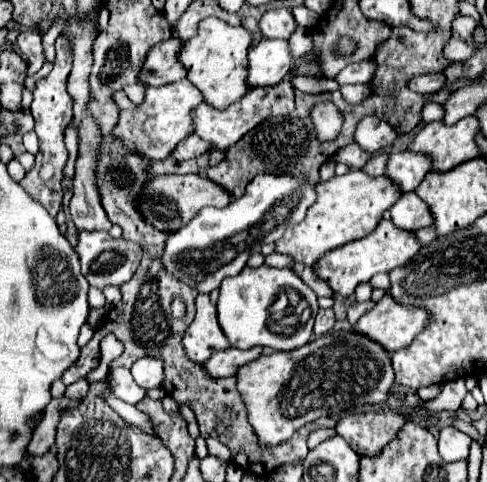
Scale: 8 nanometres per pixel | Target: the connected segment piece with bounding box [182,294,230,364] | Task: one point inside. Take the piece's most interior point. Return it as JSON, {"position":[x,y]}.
{"position":[204,337]}

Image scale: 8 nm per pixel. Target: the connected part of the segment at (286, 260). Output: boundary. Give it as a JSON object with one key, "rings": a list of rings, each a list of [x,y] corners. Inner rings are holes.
{"rings":[[[272,252],[272,254],[268,254],[268,256],[264,258],[264,264],[266,264],[266,266],[284,266],[284,268],[290,268],[290,266],[292,266],[292,258],[290,258],[290,256],[284,256],[284,254]]]}

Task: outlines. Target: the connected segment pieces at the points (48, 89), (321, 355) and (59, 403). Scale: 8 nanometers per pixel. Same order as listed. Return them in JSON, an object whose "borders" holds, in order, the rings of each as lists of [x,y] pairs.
{"borders":[[[[58,38],[56,40],[54,68],[46,78],[40,78],[36,82],[34,100],[30,104],[30,112],[36,120],[34,132],[40,138],[40,152],[36,154],[34,168],[26,174],[26,178],[20,184],[34,200],[38,200],[48,210],[50,216],[56,216],[60,206],[62,206],[62,184],[60,182],[62,182],[64,164],[68,160],[68,150],[64,144],[64,128],[72,122],[72,98],[66,92],[66,82],[68,82],[70,70],[72,70],[72,48],[70,48],[68,40]]],[[[332,332],[326,336],[320,336],[306,346],[292,350],[292,352],[274,352],[272,356],[260,356],[252,360],[250,364],[242,366],[236,372],[236,388],[246,404],[248,420],[260,440],[266,448],[278,446],[280,442],[288,440],[298,428],[304,424],[322,418],[322,416],[342,416],[348,408],[354,408],[358,404],[380,404],[386,400],[390,386],[394,384],[394,370],[388,352],[374,344],[372,340],[348,332]]],[[[62,396],[62,398],[54,398],[46,406],[44,418],[38,424],[38,428],[34,430],[34,434],[30,438],[30,444],[28,444],[28,454],[30,456],[44,456],[52,448],[54,436],[56,436],[56,426],[58,426],[58,420],[60,420],[60,412],[64,408],[72,408],[76,404],[78,404],[78,400]]]]}

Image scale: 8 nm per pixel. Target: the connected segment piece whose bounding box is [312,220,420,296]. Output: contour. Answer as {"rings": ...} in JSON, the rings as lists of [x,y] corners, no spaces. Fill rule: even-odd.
{"rings":[[[380,220],[374,232],[370,232],[366,238],[352,240],[350,244],[344,244],[342,248],[334,248],[334,252],[326,252],[318,264],[314,264],[314,272],[336,292],[342,296],[352,296],[354,288],[362,282],[368,282],[378,272],[390,272],[398,266],[404,266],[414,252],[420,250],[420,244],[412,232],[404,232],[396,228],[390,220]]]}

